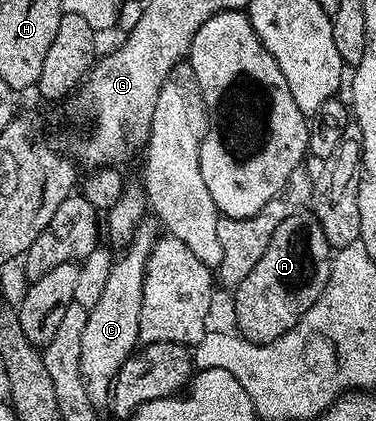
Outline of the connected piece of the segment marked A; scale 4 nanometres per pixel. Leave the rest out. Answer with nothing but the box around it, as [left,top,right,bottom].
[234,211,334,344]

